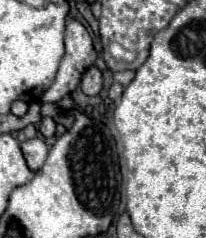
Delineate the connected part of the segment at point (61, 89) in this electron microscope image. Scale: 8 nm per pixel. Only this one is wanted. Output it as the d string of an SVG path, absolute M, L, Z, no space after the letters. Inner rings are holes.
M78 20L66 22L66 56L62 58L60 70L54 84L44 92L42 102L58 102L62 96L70 94L78 84L86 68L96 60L92 38L88 30Z

